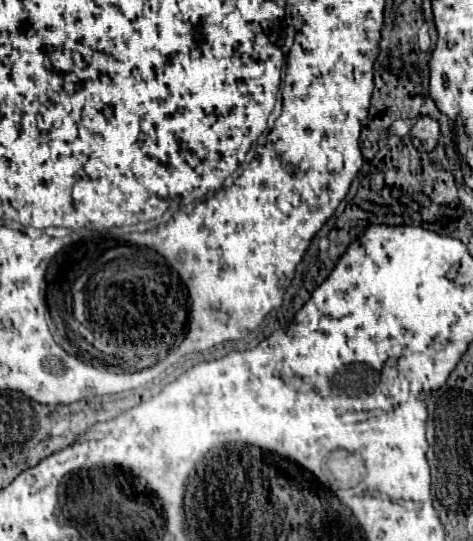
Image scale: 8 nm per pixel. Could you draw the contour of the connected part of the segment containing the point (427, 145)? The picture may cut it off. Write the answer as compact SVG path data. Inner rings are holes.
M422 116L412 126L410 136L412 136L412 144L416 146L418 152L432 152L440 138L440 126L430 116Z

